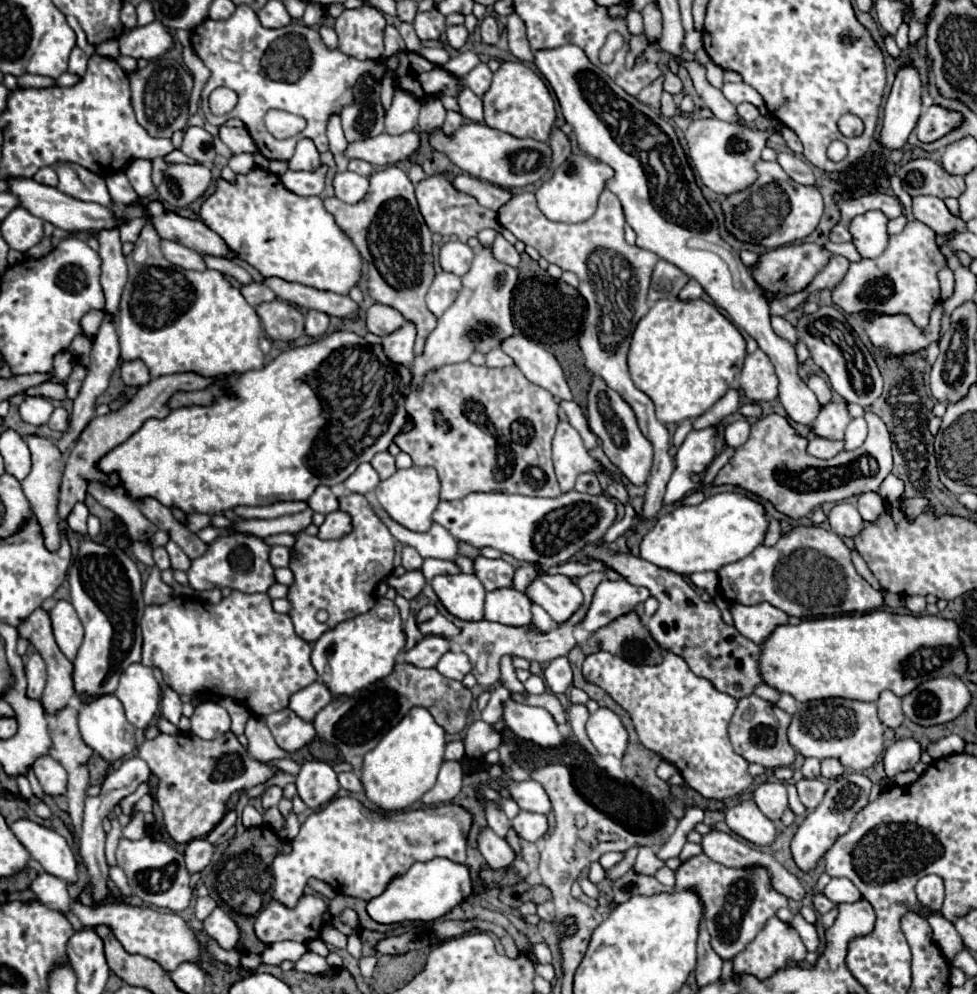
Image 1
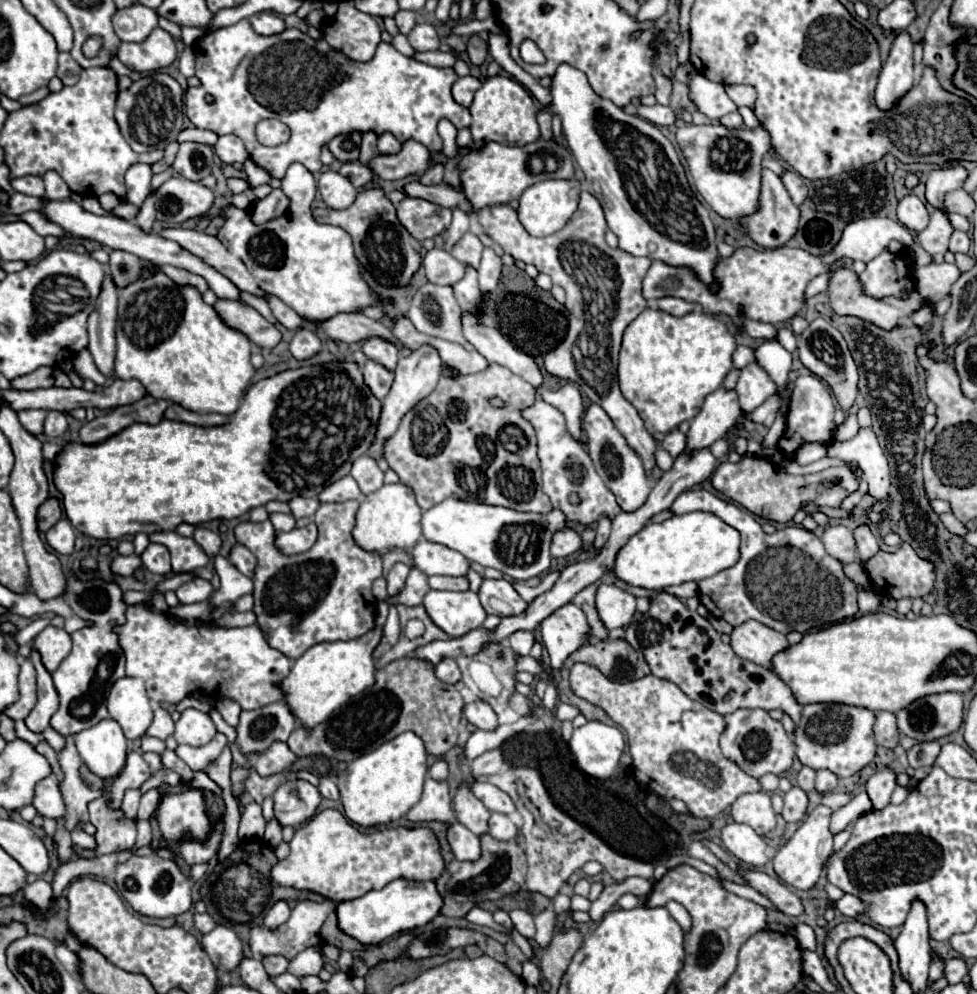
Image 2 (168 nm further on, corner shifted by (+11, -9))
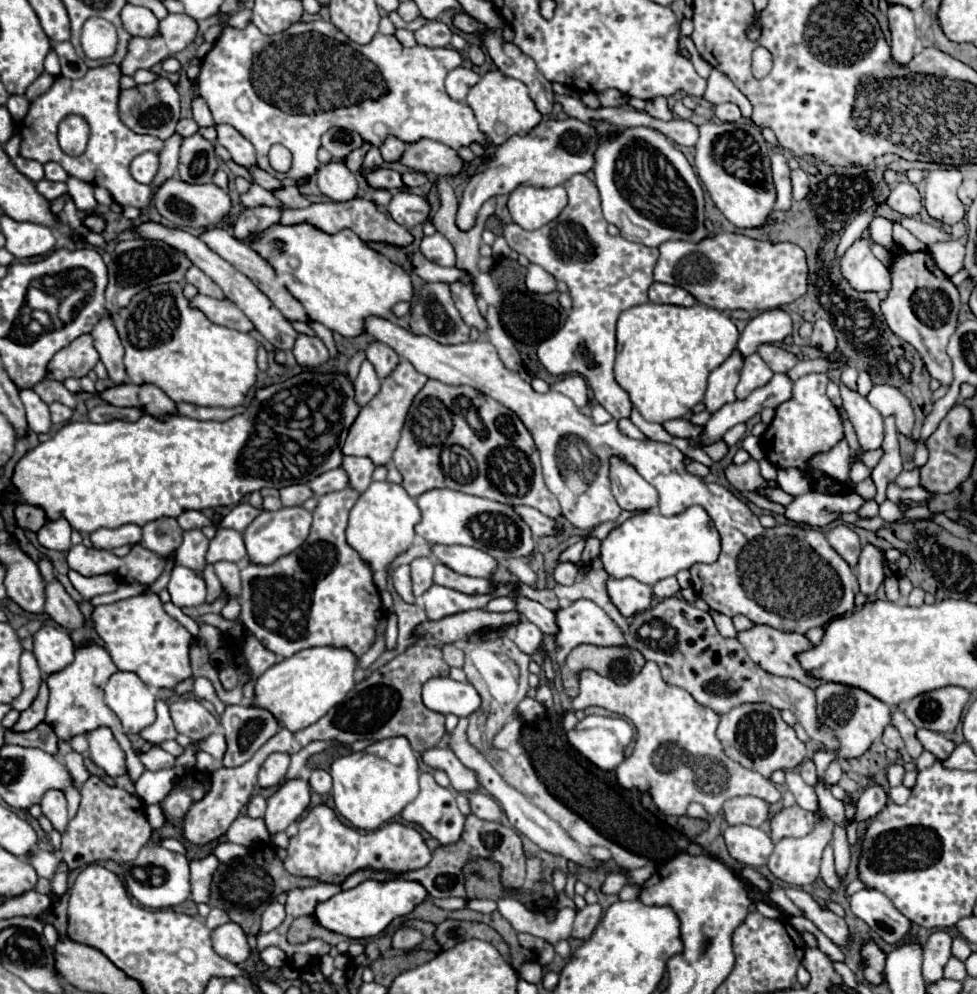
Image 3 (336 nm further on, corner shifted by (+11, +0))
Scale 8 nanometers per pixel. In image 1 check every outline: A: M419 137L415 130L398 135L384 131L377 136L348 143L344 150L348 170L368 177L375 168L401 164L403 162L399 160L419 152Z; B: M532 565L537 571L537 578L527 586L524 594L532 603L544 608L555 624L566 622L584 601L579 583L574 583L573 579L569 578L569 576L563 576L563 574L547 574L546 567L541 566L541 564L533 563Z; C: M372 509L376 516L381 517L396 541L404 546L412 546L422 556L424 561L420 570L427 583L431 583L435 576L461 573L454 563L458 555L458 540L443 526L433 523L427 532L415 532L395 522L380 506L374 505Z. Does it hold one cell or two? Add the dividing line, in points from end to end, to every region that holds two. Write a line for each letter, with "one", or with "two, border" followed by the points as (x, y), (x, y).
A: two, border (348, 159), (364, 159), (375, 167)
B: one
C: two, border (424, 559), (426, 557), (437, 557), (453, 561)

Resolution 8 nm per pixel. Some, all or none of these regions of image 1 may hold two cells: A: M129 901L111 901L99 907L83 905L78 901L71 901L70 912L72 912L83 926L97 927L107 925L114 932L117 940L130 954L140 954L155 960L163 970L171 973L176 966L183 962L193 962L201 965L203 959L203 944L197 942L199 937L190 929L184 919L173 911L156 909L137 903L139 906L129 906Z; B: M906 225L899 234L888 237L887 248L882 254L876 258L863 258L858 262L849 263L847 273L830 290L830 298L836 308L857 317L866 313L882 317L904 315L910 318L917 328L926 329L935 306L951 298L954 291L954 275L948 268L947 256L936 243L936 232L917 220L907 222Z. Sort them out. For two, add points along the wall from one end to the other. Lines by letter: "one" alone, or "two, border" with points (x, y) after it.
A: one
B: two, border (947, 268), (944, 267), (937, 275), (941, 301)

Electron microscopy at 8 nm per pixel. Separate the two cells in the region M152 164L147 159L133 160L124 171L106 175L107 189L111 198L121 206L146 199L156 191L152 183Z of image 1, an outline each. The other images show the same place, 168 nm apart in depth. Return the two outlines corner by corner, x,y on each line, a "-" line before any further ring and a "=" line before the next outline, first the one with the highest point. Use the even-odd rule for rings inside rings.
147,159
133,160
124,170
128,182
131,183
131,187
139,199
149,198
156,191
156,186
151,180
151,172
152,164
=
124,171
109,173
106,177
107,189
111,198
121,206
136,203
139,197
132,189
131,183
128,182
127,175

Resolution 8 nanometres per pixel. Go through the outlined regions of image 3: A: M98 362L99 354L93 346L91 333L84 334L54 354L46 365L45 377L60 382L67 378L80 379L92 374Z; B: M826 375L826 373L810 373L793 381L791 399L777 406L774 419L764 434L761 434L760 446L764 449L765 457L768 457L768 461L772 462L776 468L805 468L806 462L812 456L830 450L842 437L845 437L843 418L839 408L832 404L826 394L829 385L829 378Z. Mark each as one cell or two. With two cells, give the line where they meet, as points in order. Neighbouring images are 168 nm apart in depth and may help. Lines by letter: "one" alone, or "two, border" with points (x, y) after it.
A: one
B: one

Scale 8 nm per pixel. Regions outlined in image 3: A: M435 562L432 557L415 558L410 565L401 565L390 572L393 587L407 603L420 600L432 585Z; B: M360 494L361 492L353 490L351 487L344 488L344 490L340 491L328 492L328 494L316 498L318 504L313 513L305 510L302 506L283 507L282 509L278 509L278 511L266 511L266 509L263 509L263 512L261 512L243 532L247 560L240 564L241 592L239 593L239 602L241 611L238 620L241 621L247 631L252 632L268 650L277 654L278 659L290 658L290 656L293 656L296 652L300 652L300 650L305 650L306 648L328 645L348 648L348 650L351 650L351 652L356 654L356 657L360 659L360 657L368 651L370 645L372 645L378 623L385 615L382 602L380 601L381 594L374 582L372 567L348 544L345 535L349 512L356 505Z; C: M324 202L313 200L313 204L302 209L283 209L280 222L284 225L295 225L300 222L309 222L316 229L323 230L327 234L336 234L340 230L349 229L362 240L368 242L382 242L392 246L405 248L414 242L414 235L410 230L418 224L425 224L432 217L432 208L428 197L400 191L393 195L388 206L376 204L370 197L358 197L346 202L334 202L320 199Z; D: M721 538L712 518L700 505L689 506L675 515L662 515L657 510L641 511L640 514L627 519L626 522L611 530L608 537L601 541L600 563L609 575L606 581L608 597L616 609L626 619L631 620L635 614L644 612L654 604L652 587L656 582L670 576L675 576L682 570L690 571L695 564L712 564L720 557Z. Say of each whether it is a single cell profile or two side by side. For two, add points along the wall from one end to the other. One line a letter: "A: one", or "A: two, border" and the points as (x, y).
A: two, border (410, 565), (411, 591), (417, 600)
B: two, border (313, 513), (307, 536), (297, 548), (267, 564), (256, 564), (247, 560)
C: two, border (387, 207), (386, 209), (390, 216), (409, 231)
D: two, border (609, 577), (621, 578), (629, 576), (650, 586)

